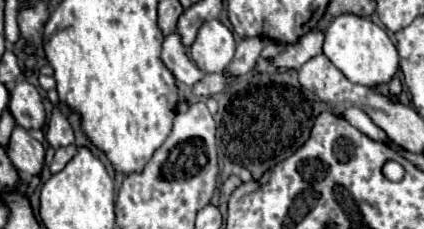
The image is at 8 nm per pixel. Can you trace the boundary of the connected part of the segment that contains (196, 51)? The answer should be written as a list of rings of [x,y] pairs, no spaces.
[[[205,21],[189,51],[203,73],[223,73],[235,55],[235,37],[221,21]]]

